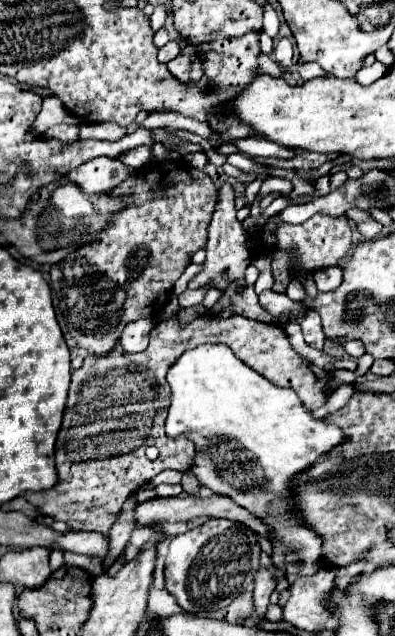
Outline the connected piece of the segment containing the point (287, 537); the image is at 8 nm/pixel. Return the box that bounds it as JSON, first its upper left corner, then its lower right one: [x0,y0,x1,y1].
[166,344,346,574]

